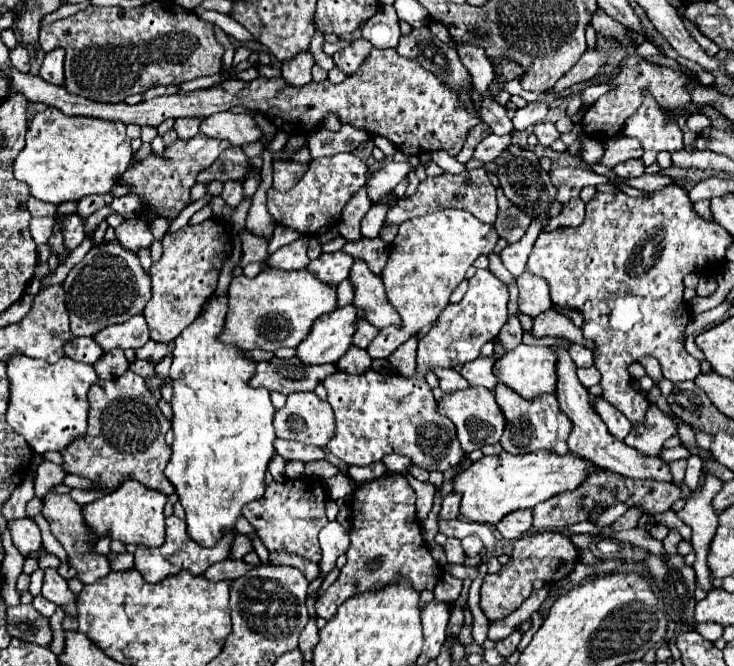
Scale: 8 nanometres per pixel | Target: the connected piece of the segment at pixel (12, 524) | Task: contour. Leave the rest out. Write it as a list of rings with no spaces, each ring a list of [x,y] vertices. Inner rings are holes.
[[[31,517],[9,521],[9,531],[13,537],[13,545],[27,557],[41,547],[41,531]]]

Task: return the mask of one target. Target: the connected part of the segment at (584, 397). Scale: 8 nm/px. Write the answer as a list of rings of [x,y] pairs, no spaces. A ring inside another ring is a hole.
[[[555,345],[555,355],[557,355],[557,401],[561,411],[571,419],[573,423],[573,431],[569,435],[569,451],[579,455],[585,461],[591,461],[593,465],[601,467],[601,469],[609,469],[615,473],[621,473],[625,477],[631,479],[659,479],[659,481],[671,481],[671,473],[665,461],[661,461],[659,457],[651,459],[647,455],[639,455],[639,451],[627,447],[623,441],[615,439],[607,427],[603,427],[603,419],[599,419],[599,415],[591,409],[589,405],[589,393],[587,389],[579,383],[577,379],[577,365],[573,363],[573,359],[569,357],[567,347],[563,345]]]

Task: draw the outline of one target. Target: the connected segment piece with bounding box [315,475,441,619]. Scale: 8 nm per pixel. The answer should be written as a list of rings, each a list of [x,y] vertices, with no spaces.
[[[385,475],[385,477],[379,477],[379,479],[375,479],[375,481],[369,481],[369,483],[365,483],[365,485],[361,485],[359,489],[355,489],[355,493],[353,493],[353,497],[351,497],[351,515],[353,515],[353,519],[351,519],[351,531],[349,531],[349,535],[351,535],[351,547],[347,549],[347,563],[345,563],[345,567],[341,569],[341,573],[339,573],[339,579],[323,593],[323,597],[321,599],[317,599],[315,601],[315,609],[317,609],[317,615],[319,617],[323,617],[323,619],[331,619],[335,613],[337,613],[337,609],[349,599],[349,597],[355,597],[355,595],[361,595],[361,593],[373,593],[373,591],[381,591],[383,587],[387,587],[389,583],[395,583],[397,579],[409,579],[411,581],[411,587],[415,589],[415,591],[433,591],[435,589],[435,585],[437,585],[437,581],[439,581],[439,577],[441,577],[441,567],[437,565],[437,561],[435,561],[435,565],[433,565],[433,557],[431,557],[431,553],[429,553],[429,549],[427,549],[427,545],[425,545],[425,541],[423,541],[423,537],[421,537],[421,529],[419,529],[419,521],[417,521],[417,515],[415,515],[415,491],[413,491],[413,487],[407,483],[407,479],[403,477],[403,475]]]

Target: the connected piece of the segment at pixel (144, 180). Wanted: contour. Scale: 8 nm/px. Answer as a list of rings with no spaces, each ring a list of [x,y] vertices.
[[[195,135],[185,147],[181,139],[177,139],[171,147],[165,149],[165,157],[155,157],[153,153],[145,157],[143,161],[133,163],[123,175],[121,183],[123,185],[133,185],[133,193],[141,195],[147,199],[147,205],[151,209],[157,209],[159,215],[175,219],[183,207],[189,205],[189,189],[195,185],[195,177],[201,169],[209,167],[219,155],[223,153],[223,141],[221,139],[211,139],[205,135]]]

